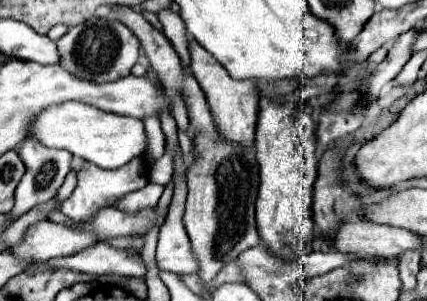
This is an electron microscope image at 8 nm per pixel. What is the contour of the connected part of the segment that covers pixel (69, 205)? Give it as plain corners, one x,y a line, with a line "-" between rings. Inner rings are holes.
138,156
136,160
130,160
126,166
122,168
116,168
116,170
102,170
90,162
82,162
78,168
76,168
76,178
78,178
78,184
72,192
72,196
60,206
60,210
72,218
74,222
80,222
80,220
90,220
92,214
104,206
110,206
112,200
128,194
128,192
134,192
134,190
140,190
148,184
148,162
144,160
144,156

